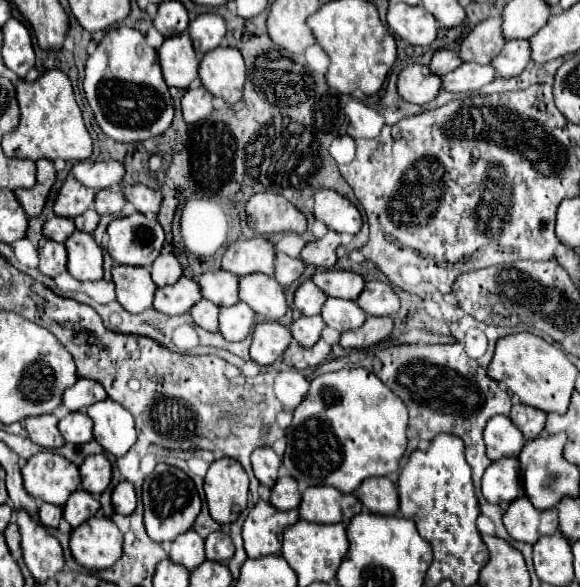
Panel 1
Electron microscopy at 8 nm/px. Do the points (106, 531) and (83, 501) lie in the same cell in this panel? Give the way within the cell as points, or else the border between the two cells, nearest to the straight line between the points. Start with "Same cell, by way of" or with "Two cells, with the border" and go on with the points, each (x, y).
Two cells, with the border (73, 528), (79, 527), (88, 519), (95, 517)

